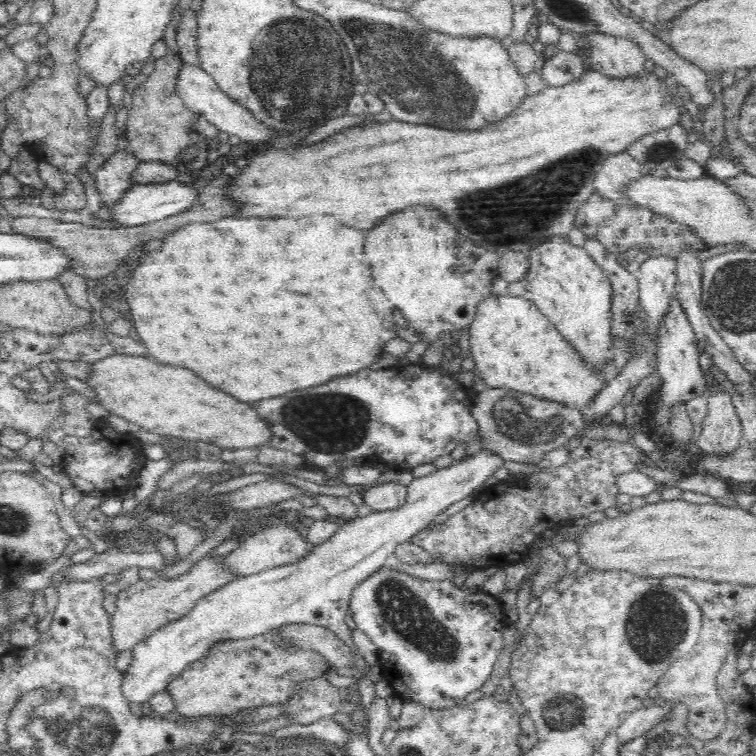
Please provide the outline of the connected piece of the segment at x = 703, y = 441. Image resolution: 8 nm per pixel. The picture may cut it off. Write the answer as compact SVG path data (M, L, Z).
M728 390L711 392L695 447L712 453L734 450L744 442L740 417Z

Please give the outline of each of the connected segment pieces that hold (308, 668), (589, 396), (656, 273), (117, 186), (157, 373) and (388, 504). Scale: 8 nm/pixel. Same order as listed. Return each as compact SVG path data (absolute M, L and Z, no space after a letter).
M271 629L250 638L228 638L214 642L202 658L191 662L169 686L181 715L188 718L227 718L258 706L288 706L308 682L331 671L326 655L287 639L284 631Z
M490 296L480 305L479 313L469 325L470 350L474 353L479 378L490 388L502 388L539 398L568 410L575 410L586 421L593 420L590 410L608 388L601 370L584 358L578 349L539 311L528 297Z
M666 253L650 255L639 267L640 301L650 315L650 331L655 332L657 320L675 290L677 266L677 258Z
M126 151L115 153L99 166L95 177L104 202L113 203L132 186L131 174L139 164L140 162Z
M114 354L106 361L95 366L94 378L88 382L96 389L100 400L100 411L104 414L115 414L132 421L141 428L141 433L150 431L162 437L174 437L194 442L214 444L220 450L252 450L271 446L276 436L274 425L260 414L256 404L241 401L239 398L216 390L212 384L202 380L192 370L184 370L176 366L166 366L144 356Z
M386 482L372 487L363 494L363 502L373 512L388 512L400 508L407 498L408 487L399 483Z

